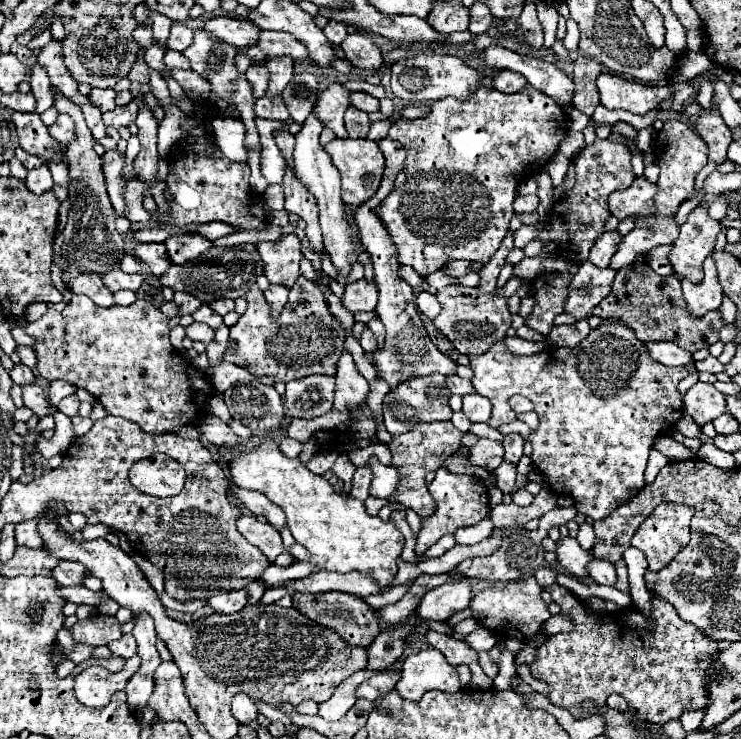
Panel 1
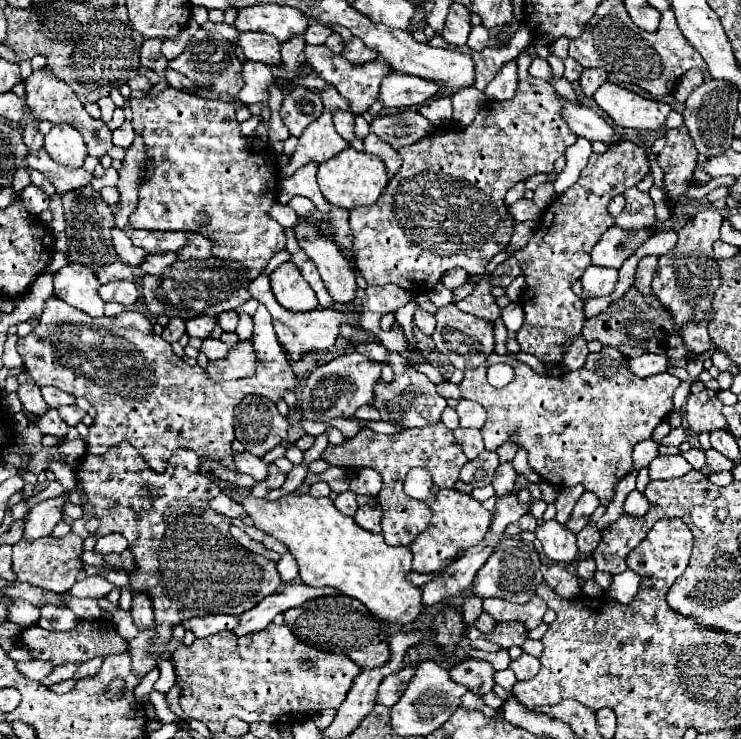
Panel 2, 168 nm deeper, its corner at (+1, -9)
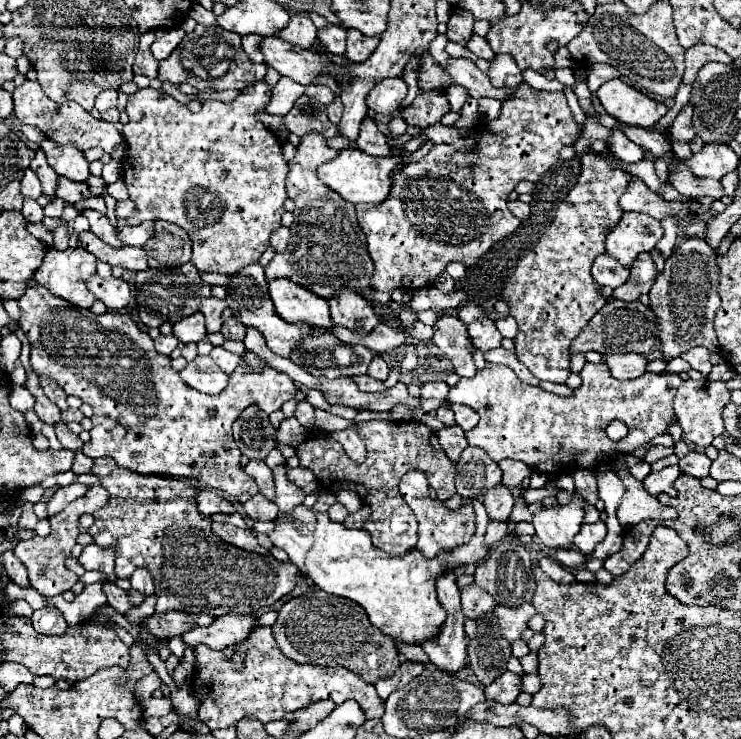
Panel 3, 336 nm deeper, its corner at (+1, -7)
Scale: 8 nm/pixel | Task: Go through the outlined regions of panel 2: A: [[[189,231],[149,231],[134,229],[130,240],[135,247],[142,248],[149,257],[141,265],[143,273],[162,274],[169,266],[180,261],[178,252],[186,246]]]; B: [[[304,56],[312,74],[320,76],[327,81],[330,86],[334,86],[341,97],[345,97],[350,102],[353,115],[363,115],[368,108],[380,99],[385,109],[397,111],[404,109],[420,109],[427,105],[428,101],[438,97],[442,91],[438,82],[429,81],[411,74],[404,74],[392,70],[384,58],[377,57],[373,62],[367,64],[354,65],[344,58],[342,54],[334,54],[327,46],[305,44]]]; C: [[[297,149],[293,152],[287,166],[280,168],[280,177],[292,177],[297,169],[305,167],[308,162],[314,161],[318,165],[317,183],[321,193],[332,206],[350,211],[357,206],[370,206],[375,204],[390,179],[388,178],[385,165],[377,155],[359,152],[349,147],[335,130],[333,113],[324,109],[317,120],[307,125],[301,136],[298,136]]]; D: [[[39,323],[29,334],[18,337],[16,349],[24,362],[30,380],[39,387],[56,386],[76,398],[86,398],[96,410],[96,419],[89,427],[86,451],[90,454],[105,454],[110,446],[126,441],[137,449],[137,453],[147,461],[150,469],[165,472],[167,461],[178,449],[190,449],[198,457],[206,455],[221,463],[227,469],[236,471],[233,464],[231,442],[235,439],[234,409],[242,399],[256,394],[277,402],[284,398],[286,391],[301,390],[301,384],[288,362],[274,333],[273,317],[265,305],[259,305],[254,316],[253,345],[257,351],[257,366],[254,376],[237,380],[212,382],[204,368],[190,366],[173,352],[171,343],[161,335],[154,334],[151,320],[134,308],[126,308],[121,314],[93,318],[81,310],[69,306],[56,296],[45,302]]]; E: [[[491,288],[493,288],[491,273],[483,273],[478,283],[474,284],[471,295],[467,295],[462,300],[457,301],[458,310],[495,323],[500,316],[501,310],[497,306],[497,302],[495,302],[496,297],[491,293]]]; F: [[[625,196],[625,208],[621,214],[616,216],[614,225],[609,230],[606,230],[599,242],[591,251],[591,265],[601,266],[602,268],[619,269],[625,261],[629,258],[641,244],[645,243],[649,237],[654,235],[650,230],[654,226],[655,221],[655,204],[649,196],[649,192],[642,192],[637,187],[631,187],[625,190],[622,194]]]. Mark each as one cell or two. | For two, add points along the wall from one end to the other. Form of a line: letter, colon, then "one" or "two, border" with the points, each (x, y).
A: two, border (177, 253), (175, 251), (157, 252), (150, 255)
B: two, border (392, 70), (382, 78), (379, 85), (378, 98)
C: two, border (348, 147), (333, 155), (318, 165)
D: one
E: one
F: two, border (614, 225), (619, 225), (629, 231), (642, 227), (649, 228)

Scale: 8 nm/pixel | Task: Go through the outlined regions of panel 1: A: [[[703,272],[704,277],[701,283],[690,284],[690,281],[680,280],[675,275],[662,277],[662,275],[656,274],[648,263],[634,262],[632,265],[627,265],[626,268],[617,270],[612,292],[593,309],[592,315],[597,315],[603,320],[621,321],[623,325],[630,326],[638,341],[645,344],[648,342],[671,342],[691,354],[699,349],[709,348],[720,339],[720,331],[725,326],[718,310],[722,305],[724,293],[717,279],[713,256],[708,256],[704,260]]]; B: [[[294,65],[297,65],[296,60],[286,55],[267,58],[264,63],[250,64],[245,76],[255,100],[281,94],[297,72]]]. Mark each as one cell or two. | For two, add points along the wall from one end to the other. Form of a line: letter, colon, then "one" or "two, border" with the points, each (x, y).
A: two, border (681, 280), (682, 299), (685, 308), (692, 315), (697, 317), (717, 310)
B: two, border (264, 63), (269, 73), (265, 95)

